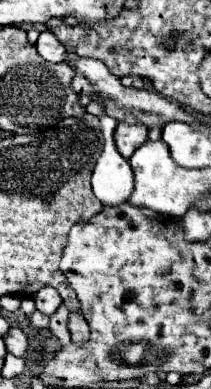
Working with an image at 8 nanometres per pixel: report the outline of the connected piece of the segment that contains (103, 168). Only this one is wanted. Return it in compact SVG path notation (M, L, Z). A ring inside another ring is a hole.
M100 117L100 127L106 143L92 173L94 195L100 199L102 205L110 205L110 207L128 201L128 195L132 195L132 187L134 187L130 163L118 153L114 145L112 135L116 125L118 125L116 119Z

